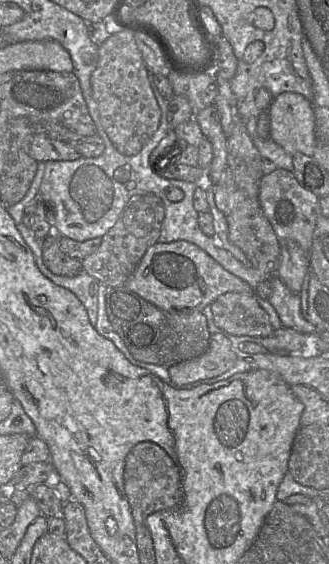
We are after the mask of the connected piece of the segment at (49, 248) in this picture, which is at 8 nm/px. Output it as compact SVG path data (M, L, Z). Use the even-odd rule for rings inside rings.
M55 232L47 235L42 241L42 256L46 267L54 274L73 277L83 270L82 261L70 257L60 247Z

